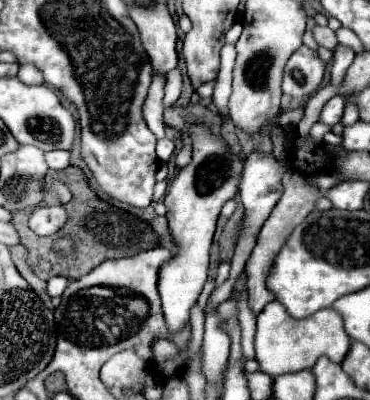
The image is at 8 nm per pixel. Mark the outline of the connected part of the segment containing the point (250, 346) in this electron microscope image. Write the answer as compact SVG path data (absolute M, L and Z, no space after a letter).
M238 297L238 307L240 307L240 323L242 323L242 351L244 351L244 357L254 359L256 319L248 307L248 297Z

